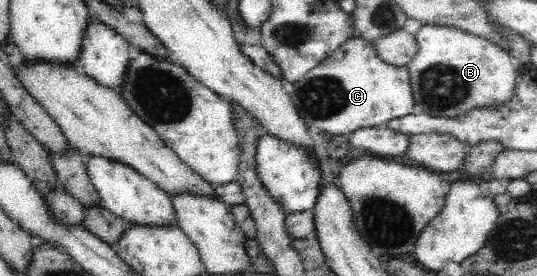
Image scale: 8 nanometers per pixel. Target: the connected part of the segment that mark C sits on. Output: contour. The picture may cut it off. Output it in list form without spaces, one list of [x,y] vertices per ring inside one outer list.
[[[363,37],[347,40],[321,64],[307,72],[301,80],[295,81],[290,97],[307,127],[315,126],[322,132],[331,132],[331,134],[345,134],[367,126],[369,128],[385,126],[390,120],[411,114],[415,108],[408,65],[389,64],[383,60],[383,57],[377,55],[373,41]]]

